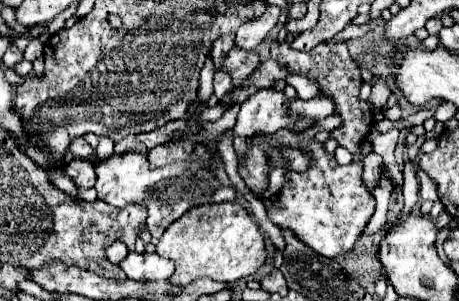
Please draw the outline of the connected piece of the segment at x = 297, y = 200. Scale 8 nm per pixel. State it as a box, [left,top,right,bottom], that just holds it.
[268,140,374,258]

